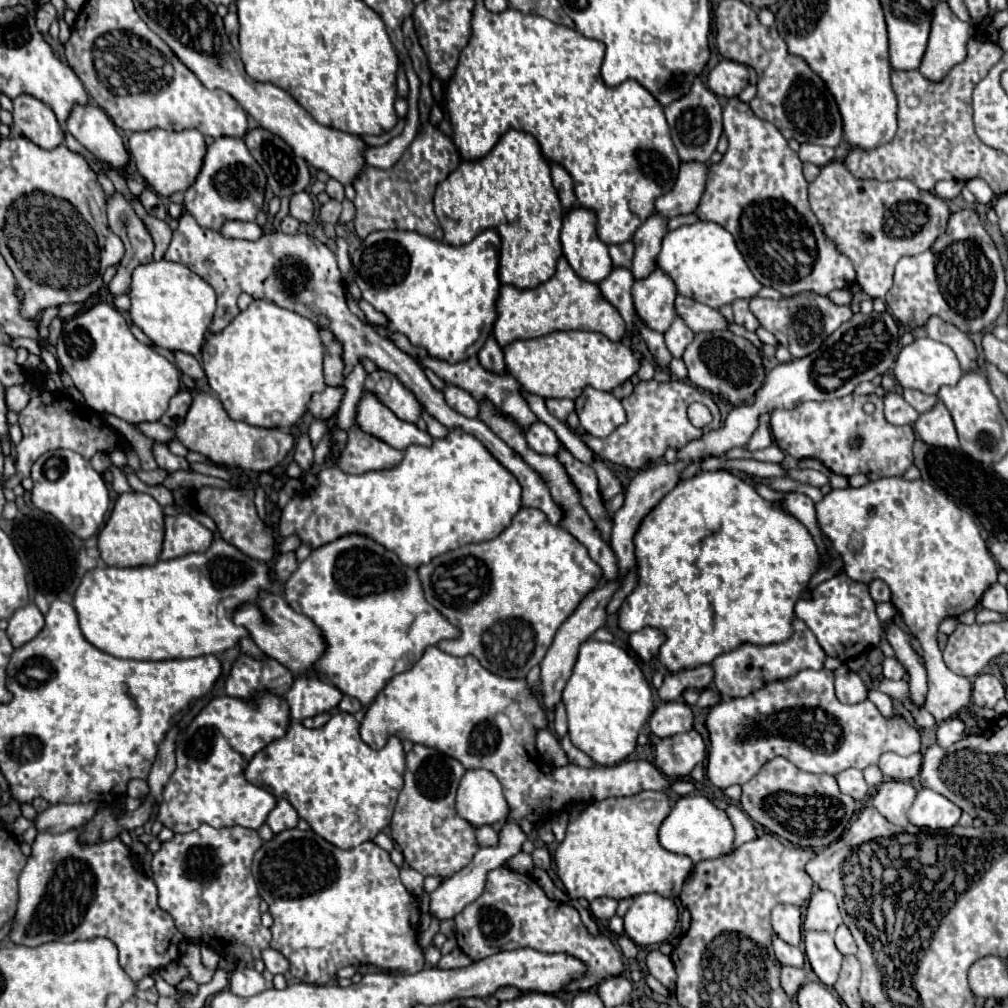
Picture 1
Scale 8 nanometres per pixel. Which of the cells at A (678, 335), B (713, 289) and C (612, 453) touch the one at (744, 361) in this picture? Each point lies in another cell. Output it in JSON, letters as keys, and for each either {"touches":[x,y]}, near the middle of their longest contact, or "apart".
{"A":{"touches":[687,346]},"B":"apart","C":{"touches":[700,388]}}

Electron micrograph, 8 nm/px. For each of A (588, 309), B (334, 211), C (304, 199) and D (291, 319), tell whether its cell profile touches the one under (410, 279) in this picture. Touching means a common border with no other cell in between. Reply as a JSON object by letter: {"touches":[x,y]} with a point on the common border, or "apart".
{"A":{"touches":[497,309]},"B":"apart","C":"apart","D":"apart"}

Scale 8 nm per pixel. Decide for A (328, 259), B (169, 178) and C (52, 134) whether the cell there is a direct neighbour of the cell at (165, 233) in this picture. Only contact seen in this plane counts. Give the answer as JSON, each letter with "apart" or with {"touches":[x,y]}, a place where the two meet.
{"A":{"touches":[169,243]},"B":"apart","C":"apart"}

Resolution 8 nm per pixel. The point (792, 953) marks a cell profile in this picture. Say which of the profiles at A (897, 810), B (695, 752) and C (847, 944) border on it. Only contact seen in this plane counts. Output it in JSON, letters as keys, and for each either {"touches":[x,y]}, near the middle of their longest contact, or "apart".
{"A":"apart","B":"apart","C":"apart"}

